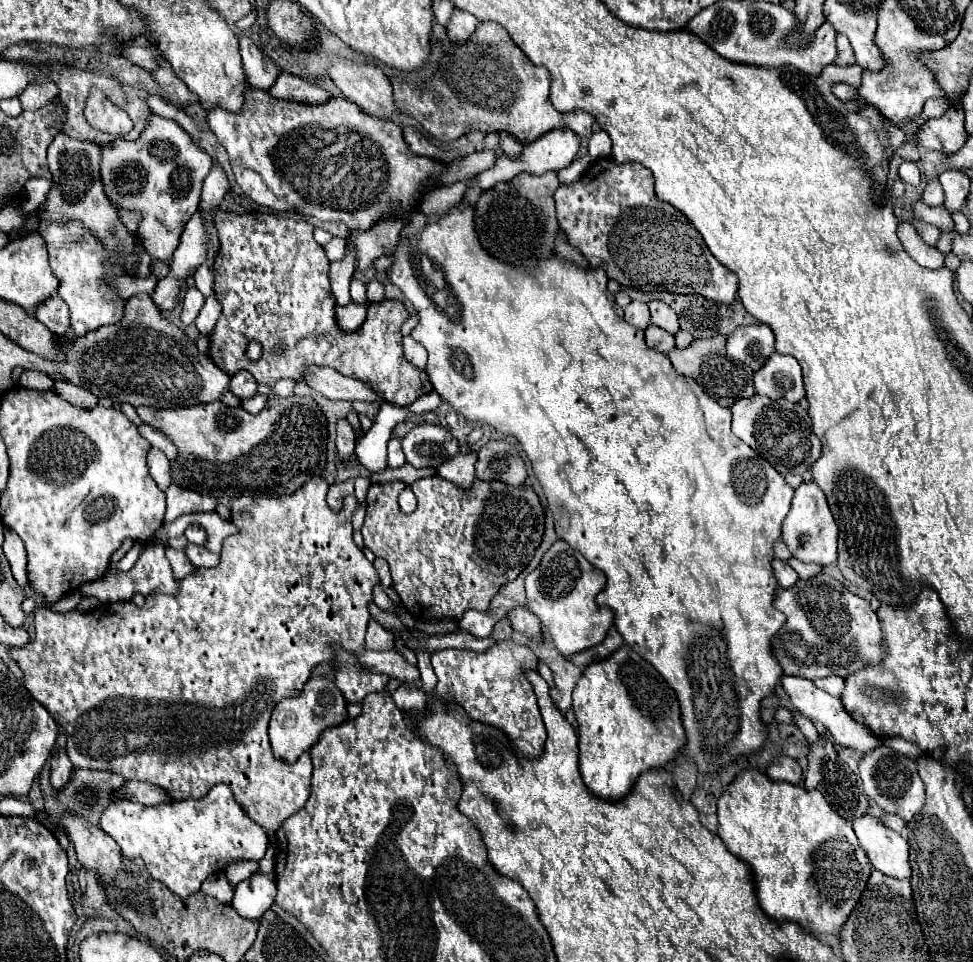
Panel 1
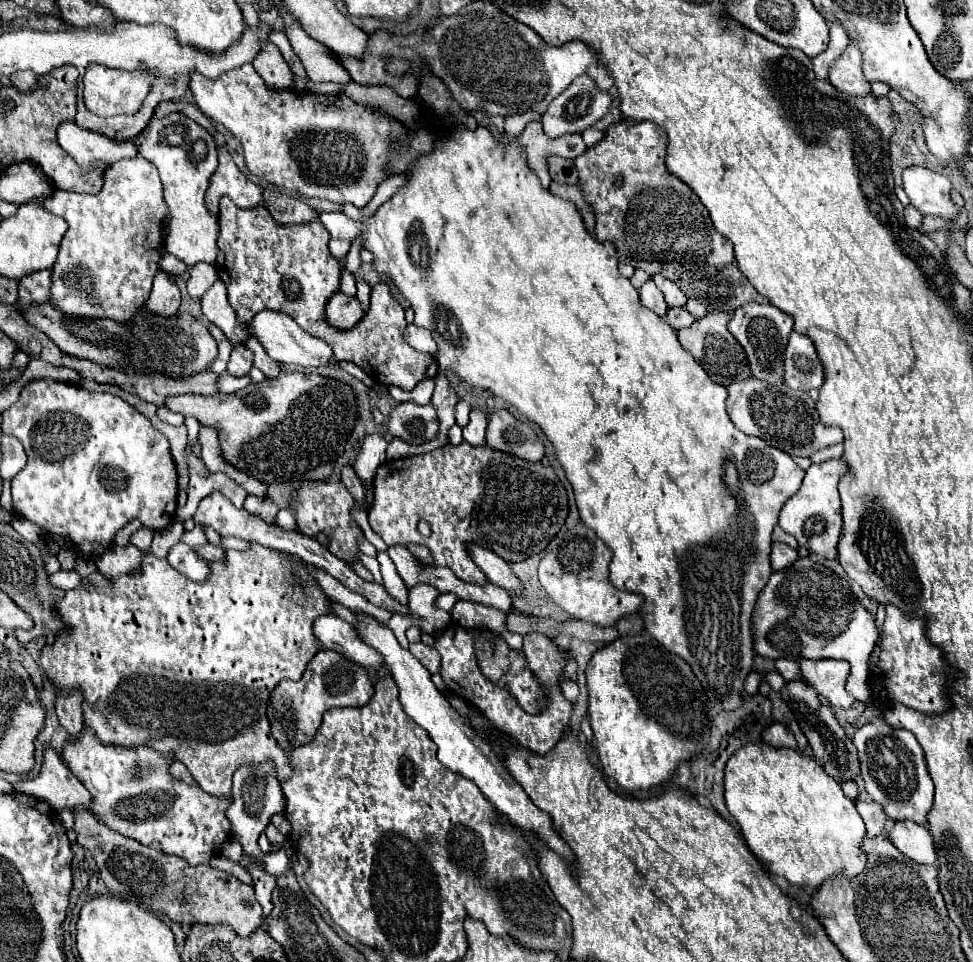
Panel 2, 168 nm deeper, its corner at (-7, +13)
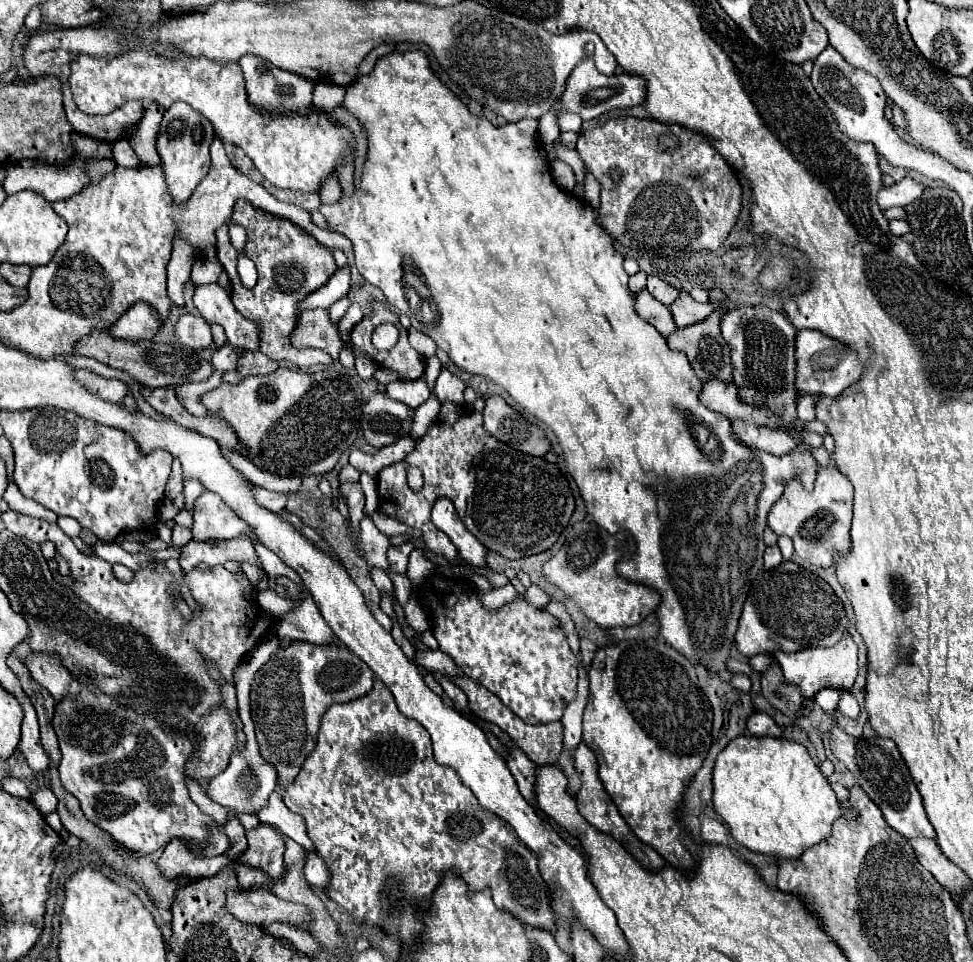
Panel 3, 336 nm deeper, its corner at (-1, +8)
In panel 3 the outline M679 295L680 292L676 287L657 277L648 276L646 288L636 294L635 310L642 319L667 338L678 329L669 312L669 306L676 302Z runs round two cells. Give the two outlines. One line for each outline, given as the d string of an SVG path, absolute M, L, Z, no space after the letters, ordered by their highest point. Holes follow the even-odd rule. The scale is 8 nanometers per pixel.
M654 276L647 277L646 288L657 301L666 306L670 306L676 302L677 297L680 295L676 287Z
M647 288L637 292L635 310L642 319L645 319L665 338L678 329L669 312L669 306L657 301Z

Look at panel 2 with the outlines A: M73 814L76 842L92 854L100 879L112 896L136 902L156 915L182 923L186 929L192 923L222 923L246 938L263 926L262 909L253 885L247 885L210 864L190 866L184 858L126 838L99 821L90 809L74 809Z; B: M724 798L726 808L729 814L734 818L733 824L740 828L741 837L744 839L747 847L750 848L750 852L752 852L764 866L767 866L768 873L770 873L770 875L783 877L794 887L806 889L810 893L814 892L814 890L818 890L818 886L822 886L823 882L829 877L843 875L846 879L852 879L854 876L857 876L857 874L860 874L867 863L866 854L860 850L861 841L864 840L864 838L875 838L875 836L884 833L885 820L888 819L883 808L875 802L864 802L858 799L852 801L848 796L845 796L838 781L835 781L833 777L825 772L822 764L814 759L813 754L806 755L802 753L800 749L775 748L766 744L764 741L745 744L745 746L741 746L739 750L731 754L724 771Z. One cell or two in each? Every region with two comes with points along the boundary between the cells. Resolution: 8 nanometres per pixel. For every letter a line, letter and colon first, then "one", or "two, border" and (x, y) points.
A: one
B: two, border (854, 801), (853, 804), (856, 811), (864, 824), (866, 837)

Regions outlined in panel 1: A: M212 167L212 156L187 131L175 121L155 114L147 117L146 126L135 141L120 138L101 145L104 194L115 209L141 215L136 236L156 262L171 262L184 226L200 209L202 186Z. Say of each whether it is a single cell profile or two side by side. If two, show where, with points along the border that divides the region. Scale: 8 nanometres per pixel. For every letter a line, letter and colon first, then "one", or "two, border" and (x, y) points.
A: one

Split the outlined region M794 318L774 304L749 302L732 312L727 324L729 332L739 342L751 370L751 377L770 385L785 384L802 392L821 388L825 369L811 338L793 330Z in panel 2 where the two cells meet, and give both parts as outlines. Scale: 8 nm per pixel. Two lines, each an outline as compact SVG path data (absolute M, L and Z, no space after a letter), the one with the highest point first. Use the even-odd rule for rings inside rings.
M749 302L732 312L727 326L731 335L745 350L752 378L770 385L784 383L784 355L790 334L794 332L793 325L794 318L770 302Z
M791 332L784 355L784 384L802 392L821 388L825 369L817 349L805 334Z

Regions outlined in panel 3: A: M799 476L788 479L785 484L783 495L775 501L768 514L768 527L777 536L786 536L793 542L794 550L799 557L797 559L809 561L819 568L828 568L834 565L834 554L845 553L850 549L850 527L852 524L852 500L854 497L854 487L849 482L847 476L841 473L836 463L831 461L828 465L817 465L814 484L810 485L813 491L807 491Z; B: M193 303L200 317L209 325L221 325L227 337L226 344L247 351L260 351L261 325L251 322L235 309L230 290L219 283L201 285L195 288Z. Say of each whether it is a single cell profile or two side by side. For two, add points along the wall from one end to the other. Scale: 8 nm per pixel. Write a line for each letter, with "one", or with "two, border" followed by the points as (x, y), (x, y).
A: one
B: one

